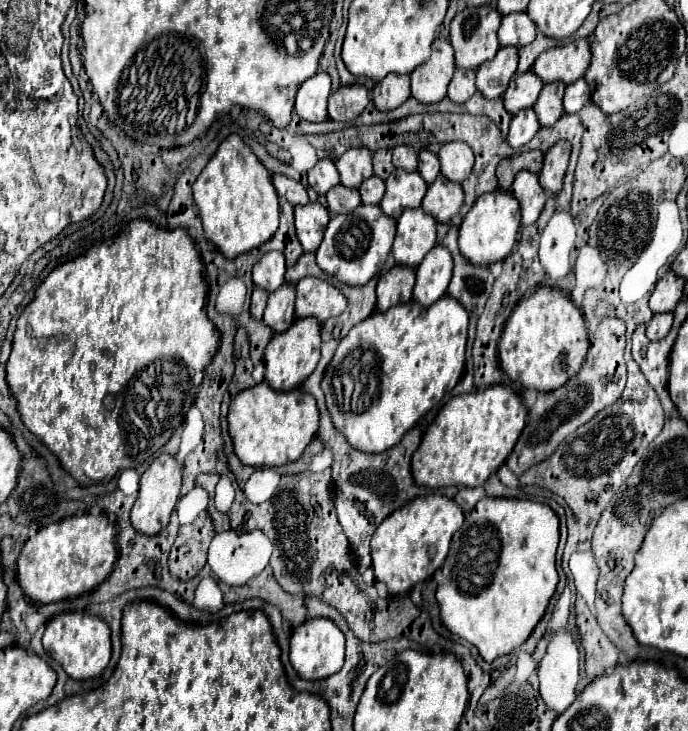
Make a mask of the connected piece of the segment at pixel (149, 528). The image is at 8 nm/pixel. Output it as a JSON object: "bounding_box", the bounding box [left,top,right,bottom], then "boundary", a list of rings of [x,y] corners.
{"bounding_box":[130,455,182,535],"boundary":[[[172,455],[156,457],[140,477],[140,493],[130,513],[132,527],[136,527],[136,531],[140,531],[142,535],[158,535],[170,521],[170,513],[180,497],[180,485],[182,485],[182,465]]]}

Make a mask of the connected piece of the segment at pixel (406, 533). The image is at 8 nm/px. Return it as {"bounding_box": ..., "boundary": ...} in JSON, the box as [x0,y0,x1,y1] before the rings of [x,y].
{"bounding_box":[372,495,464,595],"boundary":[[[444,495],[418,497],[404,505],[404,509],[392,513],[392,517],[386,517],[372,535],[372,569],[376,581],[384,583],[390,595],[398,595],[408,593],[416,583],[432,577],[434,571],[442,567],[450,549],[450,539],[462,523],[464,513],[460,505]]]}

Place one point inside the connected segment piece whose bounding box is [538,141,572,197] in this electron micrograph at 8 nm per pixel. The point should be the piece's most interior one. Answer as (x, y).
(556, 160)

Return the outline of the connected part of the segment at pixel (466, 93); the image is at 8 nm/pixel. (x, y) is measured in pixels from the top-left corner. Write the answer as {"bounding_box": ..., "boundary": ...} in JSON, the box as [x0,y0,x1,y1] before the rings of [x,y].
{"bounding_box":[448,69,476,105],"boundary":[[[456,69],[454,79],[450,81],[450,87],[448,87],[448,99],[452,103],[456,103],[456,105],[466,103],[476,93],[474,79],[476,79],[476,71],[472,71],[472,69]]]}

